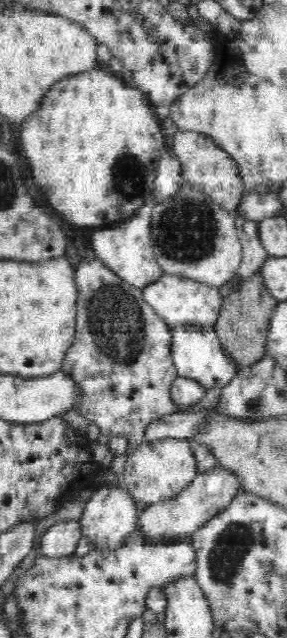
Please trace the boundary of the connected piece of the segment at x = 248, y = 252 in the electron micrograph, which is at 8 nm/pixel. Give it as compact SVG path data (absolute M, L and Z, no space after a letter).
M236 217L236 230L242 247L242 262L234 273L233 279L219 287L221 296L224 299L227 297L228 289L231 288L235 280L254 274L256 269L260 268L270 256L261 243L258 222L243 221L240 217Z

